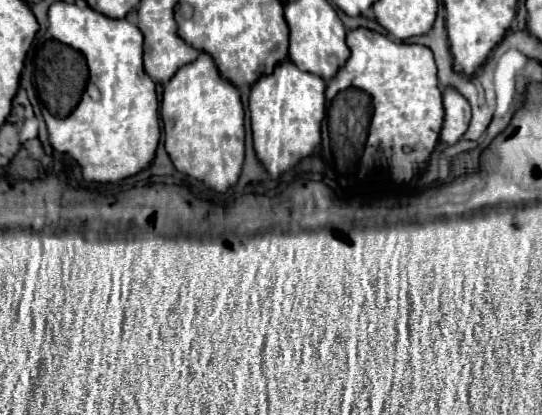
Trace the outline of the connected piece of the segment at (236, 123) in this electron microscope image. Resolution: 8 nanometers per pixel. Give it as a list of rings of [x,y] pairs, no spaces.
[[[207,53],[183,65],[167,83],[167,97],[163,93],[161,101],[161,119],[165,149],[179,173],[203,181],[217,193],[225,193],[237,183],[243,167],[243,105],[239,91],[219,75]]]

